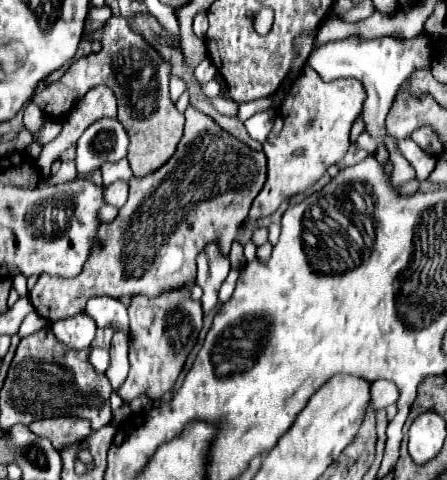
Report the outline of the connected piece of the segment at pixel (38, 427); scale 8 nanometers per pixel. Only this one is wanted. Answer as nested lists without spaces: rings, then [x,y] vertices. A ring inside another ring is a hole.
[[[51,418],[51,420],[37,420],[31,426],[31,432],[43,438],[49,438],[57,452],[77,444],[79,440],[91,434],[91,426],[87,420],[81,418]]]

